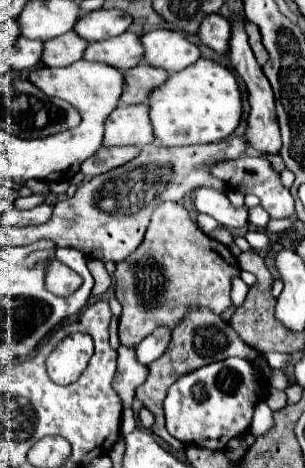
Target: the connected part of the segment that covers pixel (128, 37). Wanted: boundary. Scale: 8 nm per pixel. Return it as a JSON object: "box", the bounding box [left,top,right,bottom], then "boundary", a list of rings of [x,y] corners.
{"box":[83,32,145,70],"boundary":[[[123,32],[119,36],[89,44],[87,54],[83,58],[95,62],[107,62],[119,70],[129,70],[145,62],[141,38],[133,32]]]}

